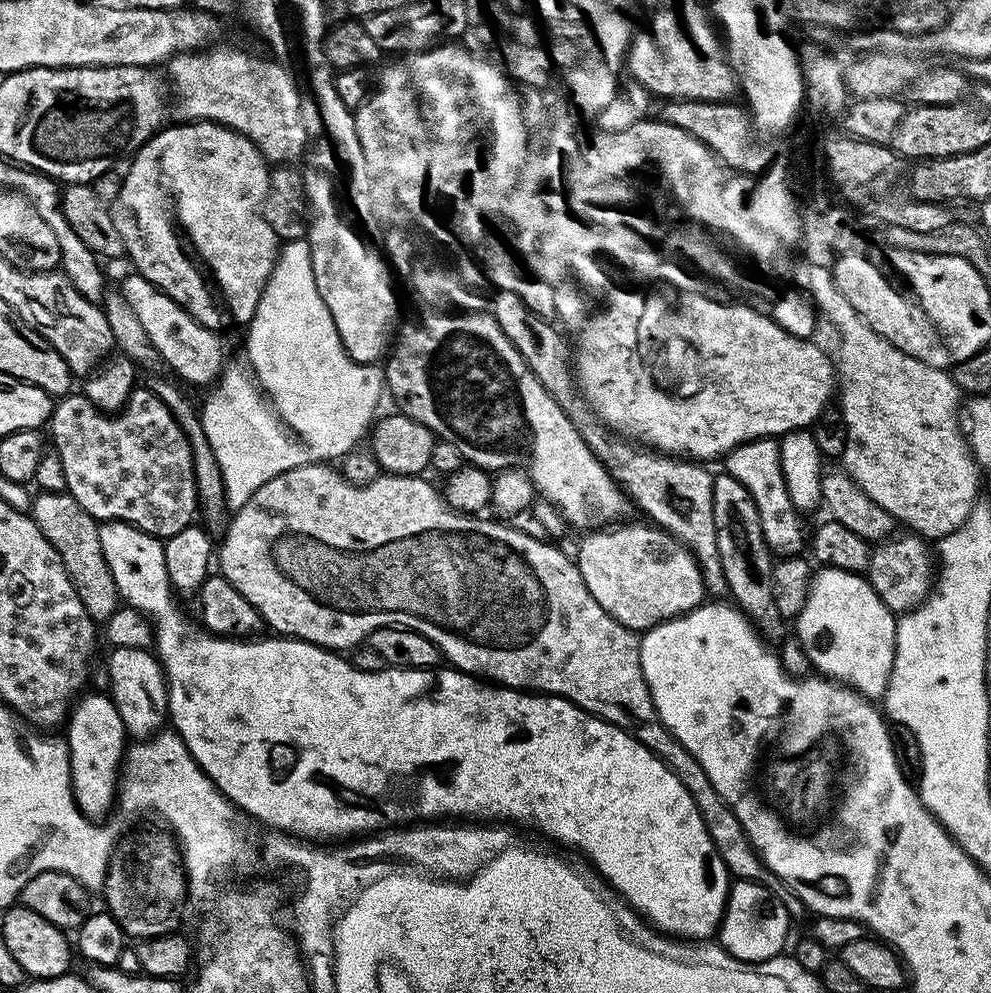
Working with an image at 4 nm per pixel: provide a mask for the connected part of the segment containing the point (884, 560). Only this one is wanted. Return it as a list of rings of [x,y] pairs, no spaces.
[[[904,534],[908,536],[893,535],[885,538],[871,549],[871,556],[868,562],[866,579],[872,588],[882,598],[882,602],[893,614],[903,614],[913,607],[929,591],[930,577],[934,572],[934,556],[929,545],[921,537],[915,534]]]

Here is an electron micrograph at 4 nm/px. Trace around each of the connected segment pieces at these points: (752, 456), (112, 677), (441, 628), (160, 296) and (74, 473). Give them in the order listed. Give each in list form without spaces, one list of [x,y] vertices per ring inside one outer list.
[[[772,438],[748,440],[728,453],[726,463],[728,463],[726,472],[749,491],[751,498],[757,504],[762,534],[771,551],[781,557],[797,555],[803,544],[805,547],[806,532],[804,536],[804,524],[800,521],[801,513],[794,506],[794,502],[786,490],[786,482],[780,469],[779,443]]]
[[[113,647],[108,656],[108,688],[118,714],[122,714],[124,731],[129,737],[137,741],[147,740],[148,737],[156,735],[165,727],[169,719],[168,714],[168,681],[160,661],[147,648],[118,648]]]
[[[321,462],[318,464],[307,464],[298,466],[294,470],[286,470],[278,474],[278,478],[270,478],[266,486],[258,486],[254,494],[246,502],[246,506],[235,509],[227,521],[228,533],[224,541],[218,544],[218,564],[220,560],[219,575],[226,577],[230,586],[258,610],[261,621],[273,628],[273,633],[284,638],[294,640],[305,640],[316,644],[320,648],[329,650],[351,650],[367,641],[369,634],[379,628],[409,628],[434,642],[434,646],[440,651],[441,657],[457,672],[467,672],[469,676],[483,678],[497,686],[527,690],[533,694],[547,694],[549,696],[561,696],[563,700],[569,700],[576,707],[597,716],[600,720],[620,728],[626,734],[633,736],[640,744],[645,744],[664,763],[672,775],[679,778],[686,786],[686,790],[694,798],[694,802],[700,811],[702,822],[706,826],[706,834],[710,834],[710,842],[718,850],[722,862],[726,866],[728,876],[738,880],[763,881],[766,869],[755,848],[749,842],[749,838],[742,830],[742,824],[730,810],[730,806],[714,790],[714,782],[706,778],[706,770],[691,756],[674,738],[674,734],[662,722],[658,710],[652,701],[650,690],[646,686],[646,678],[642,674],[642,658],[640,657],[640,636],[631,632],[626,626],[622,626],[598,602],[594,602],[594,594],[586,590],[586,582],[582,582],[582,574],[576,568],[575,559],[564,552],[559,552],[547,539],[539,540],[528,532],[519,532],[508,524],[495,524],[492,520],[480,520],[479,515],[458,512],[451,508],[443,495],[432,484],[424,481],[423,475],[418,476],[394,476],[391,474],[380,474],[376,480],[366,485],[354,485],[350,483],[331,463]]]
[[[131,275],[125,278],[122,285],[124,297],[130,310],[134,310],[138,322],[142,322],[142,330],[146,330],[150,342],[158,350],[161,361],[165,365],[169,364],[185,385],[211,385],[219,377],[226,363],[219,335],[213,329],[199,324],[186,309],[175,304],[163,290],[155,288],[145,276]]]
[[[147,386],[133,388],[131,394],[128,395],[128,401],[124,403],[124,407],[119,412],[111,414],[101,412],[83,394],[61,396],[53,403],[52,419],[48,421],[46,428],[47,431],[52,431],[50,444],[62,462],[63,472],[66,473],[68,495],[73,496],[78,502],[78,506],[82,506],[82,510],[86,510],[86,514],[90,514],[96,521],[121,520],[127,524],[133,524],[134,527],[142,529],[146,534],[155,536],[161,541],[169,540],[174,534],[178,534],[178,530],[193,527],[195,520],[192,519],[195,516],[197,519],[198,516],[198,501],[196,483],[194,482],[194,458],[190,454],[190,442],[186,442],[186,434],[182,430],[182,426],[178,426],[178,422],[174,422],[174,414],[170,414],[170,410],[166,410],[166,402],[162,402],[162,398],[158,398],[158,394],[154,394]]]

